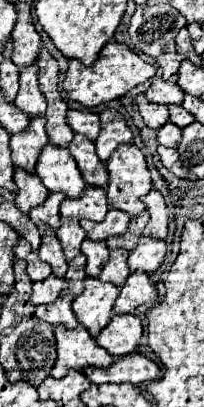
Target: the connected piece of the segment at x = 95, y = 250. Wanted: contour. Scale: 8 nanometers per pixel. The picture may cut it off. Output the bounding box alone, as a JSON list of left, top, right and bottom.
[81,240,109,278]

